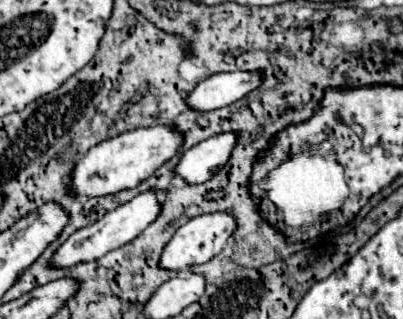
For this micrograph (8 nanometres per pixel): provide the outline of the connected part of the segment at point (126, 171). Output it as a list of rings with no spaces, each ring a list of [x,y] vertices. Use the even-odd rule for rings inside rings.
[[[157,124],[119,134],[93,146],[77,162],[71,186],[79,196],[107,196],[127,188],[135,188],[139,182],[155,174],[167,160],[171,160],[181,146],[183,146],[183,132],[179,132],[173,124]]]

